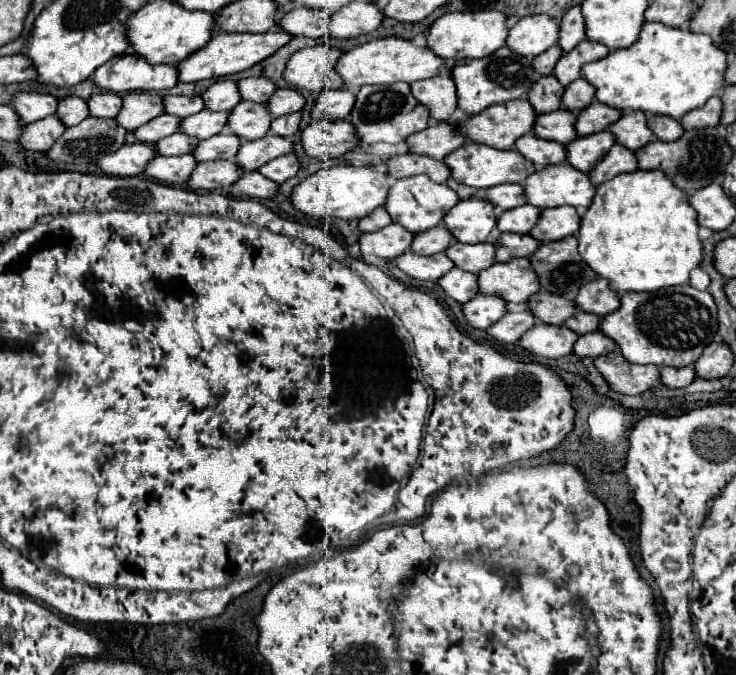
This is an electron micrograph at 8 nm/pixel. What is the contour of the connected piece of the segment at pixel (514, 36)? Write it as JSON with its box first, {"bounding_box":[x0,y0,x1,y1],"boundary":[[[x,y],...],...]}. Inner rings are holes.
{"bounding_box":[505,14,559,58],"boundary":[[[541,14],[541,16],[527,16],[521,18],[511,30],[505,40],[505,46],[511,52],[521,56],[533,58],[545,52],[549,46],[557,42],[559,36],[559,22]]]}

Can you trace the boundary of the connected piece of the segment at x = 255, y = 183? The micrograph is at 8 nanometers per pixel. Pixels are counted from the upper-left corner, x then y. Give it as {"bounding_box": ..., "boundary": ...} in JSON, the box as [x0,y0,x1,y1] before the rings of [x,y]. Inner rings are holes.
{"bounding_box":[231,172,277,198],"boundary":[[[245,172],[231,186],[231,194],[237,198],[271,198],[275,192],[277,192],[277,184],[267,180],[259,172]]]}

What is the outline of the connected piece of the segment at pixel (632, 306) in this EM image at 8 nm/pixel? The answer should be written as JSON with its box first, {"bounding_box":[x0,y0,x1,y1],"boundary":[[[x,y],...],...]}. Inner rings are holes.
{"bounding_box":[599,284,717,366],"boundary":[[[689,284],[673,286],[657,292],[627,292],[621,296],[621,306],[601,318],[599,330],[611,338],[627,362],[655,366],[689,366],[695,364],[703,348],[717,336],[717,306],[705,290],[695,290]]]}

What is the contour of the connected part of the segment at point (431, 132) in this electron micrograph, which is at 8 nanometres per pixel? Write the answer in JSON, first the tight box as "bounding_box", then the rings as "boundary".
{"bounding_box":[405,122,465,160],"boundary":[[[439,122],[435,126],[429,126],[413,136],[409,136],[405,142],[407,142],[409,152],[413,152],[413,154],[443,160],[443,156],[457,150],[465,142],[465,138],[459,136],[459,132],[453,130],[453,126],[449,122]]]}

